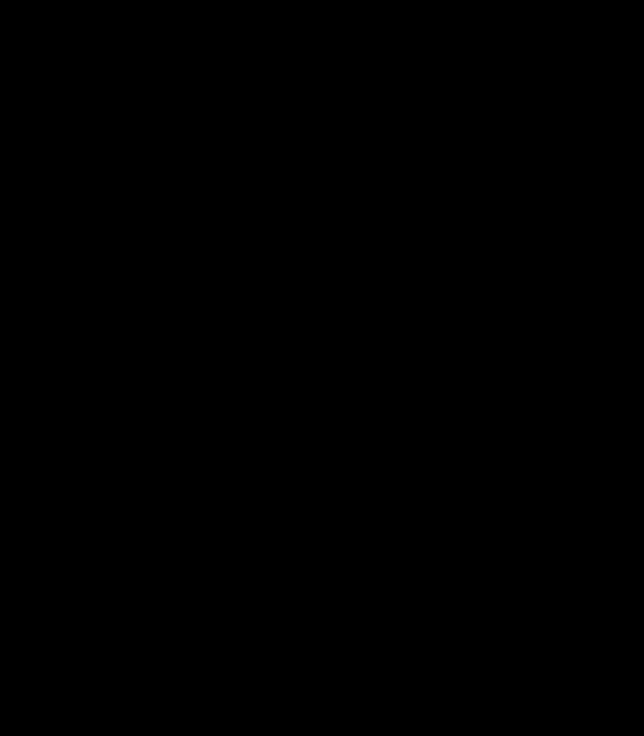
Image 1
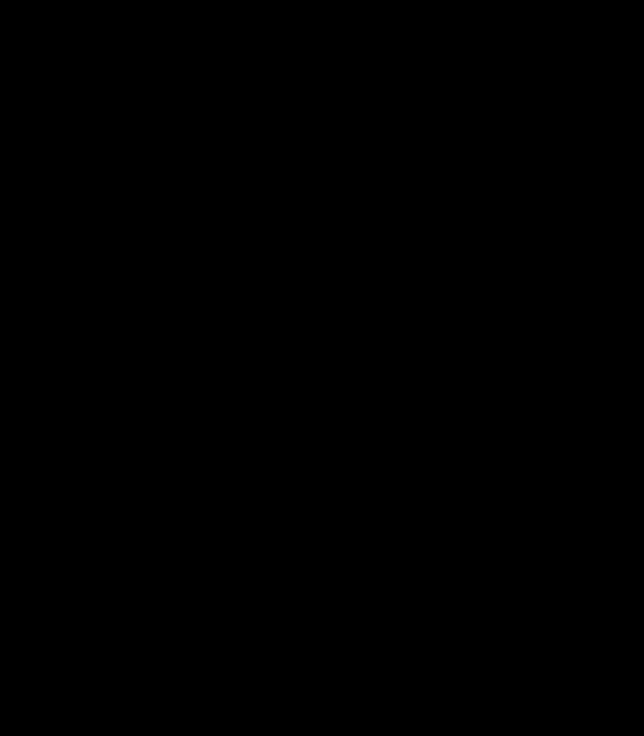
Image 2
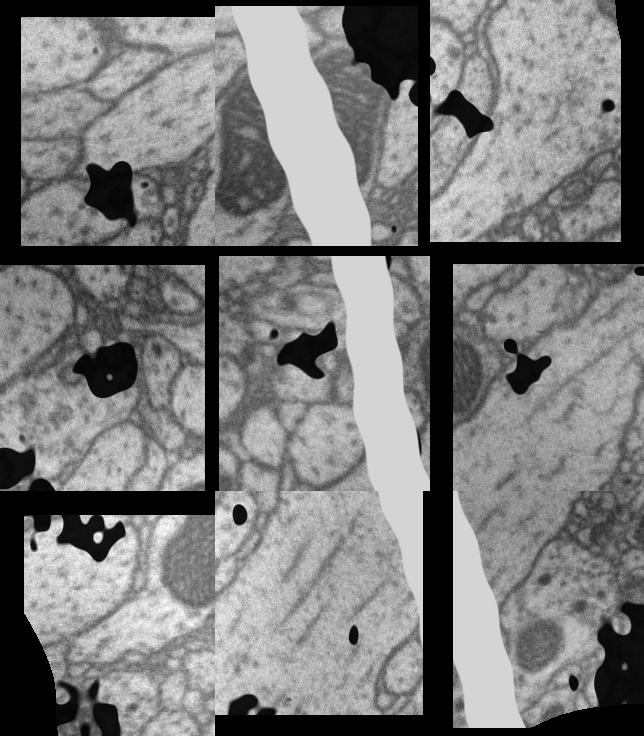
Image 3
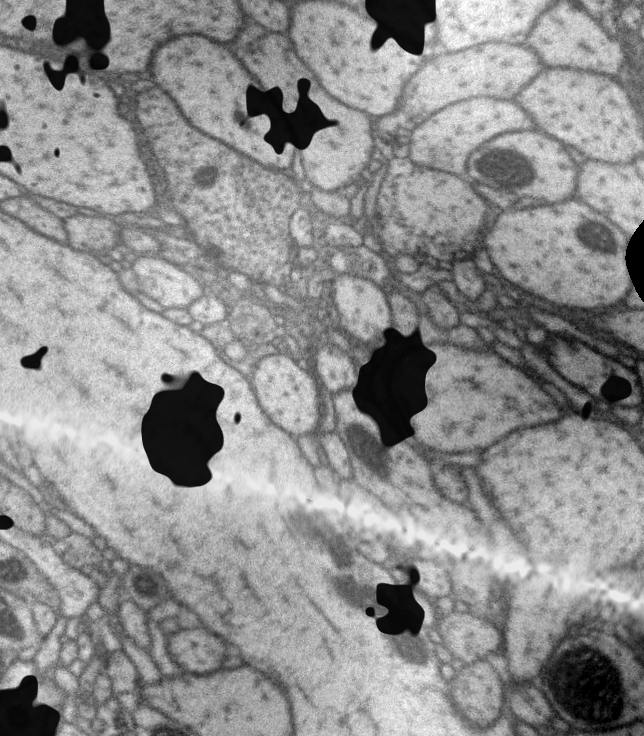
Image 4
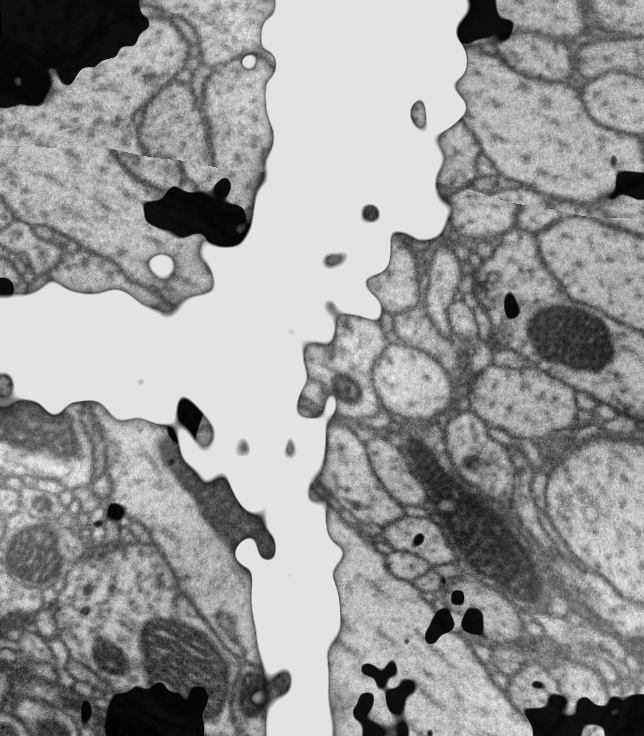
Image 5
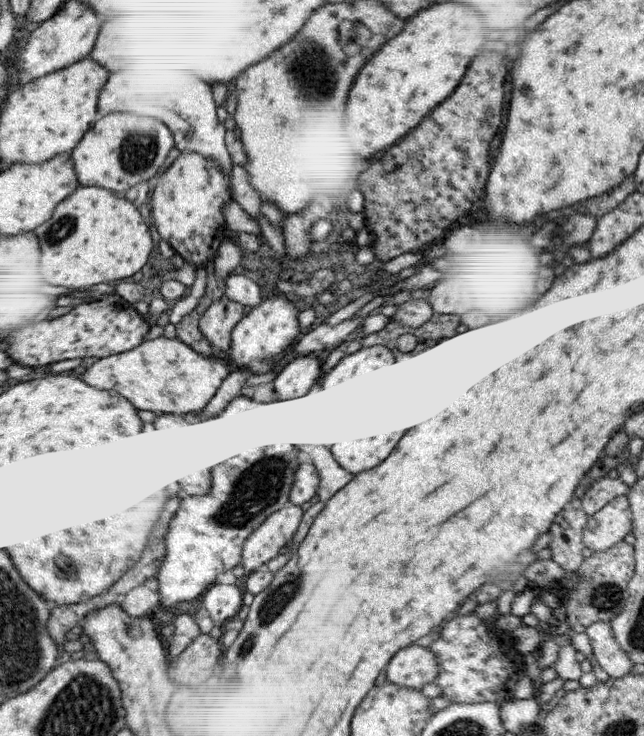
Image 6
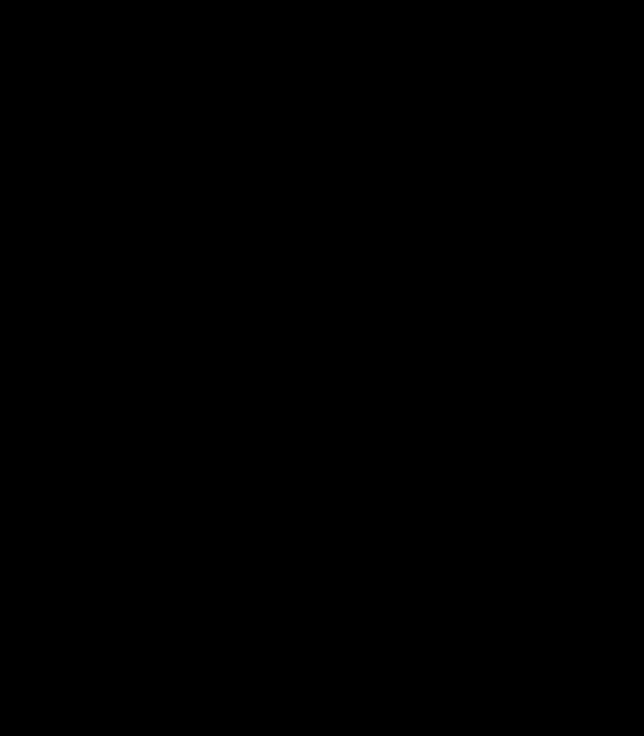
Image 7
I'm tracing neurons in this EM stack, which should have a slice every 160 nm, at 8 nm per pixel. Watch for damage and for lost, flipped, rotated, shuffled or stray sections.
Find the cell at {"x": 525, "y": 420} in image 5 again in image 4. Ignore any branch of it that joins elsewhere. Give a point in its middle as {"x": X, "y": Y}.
{"x": 454, "y": 402}

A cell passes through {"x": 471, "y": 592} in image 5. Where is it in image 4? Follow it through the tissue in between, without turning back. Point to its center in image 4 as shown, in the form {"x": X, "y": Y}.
{"x": 466, "y": 635}

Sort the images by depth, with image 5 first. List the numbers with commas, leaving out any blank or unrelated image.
5, 3, 6, 4

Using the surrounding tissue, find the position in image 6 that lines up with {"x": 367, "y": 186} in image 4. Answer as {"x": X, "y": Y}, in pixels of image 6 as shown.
{"x": 259, "y": 163}

